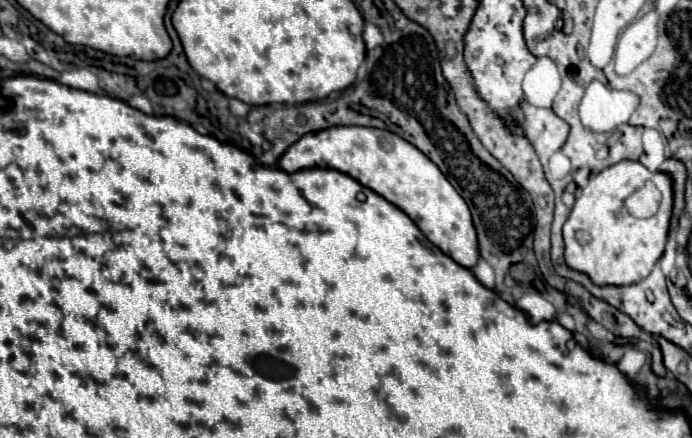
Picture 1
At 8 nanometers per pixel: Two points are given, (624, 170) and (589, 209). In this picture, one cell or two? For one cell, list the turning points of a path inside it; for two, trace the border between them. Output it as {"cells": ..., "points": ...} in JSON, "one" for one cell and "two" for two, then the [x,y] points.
{"cells":"one","points":[[588,204]]}

